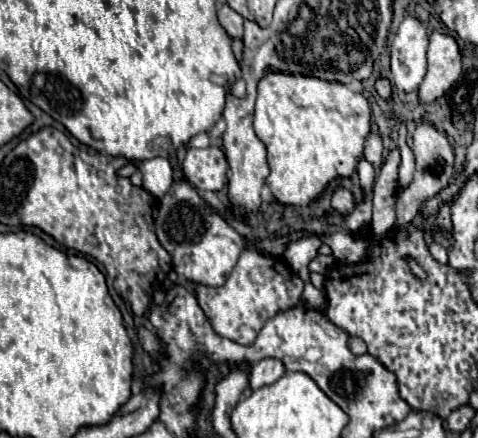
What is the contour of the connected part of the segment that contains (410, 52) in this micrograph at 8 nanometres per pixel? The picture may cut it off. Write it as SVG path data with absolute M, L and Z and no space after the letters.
M406 17L392 41L390 51L390 67L392 81L400 91L416 91L426 75L426 49L428 49L428 33L424 25Z

